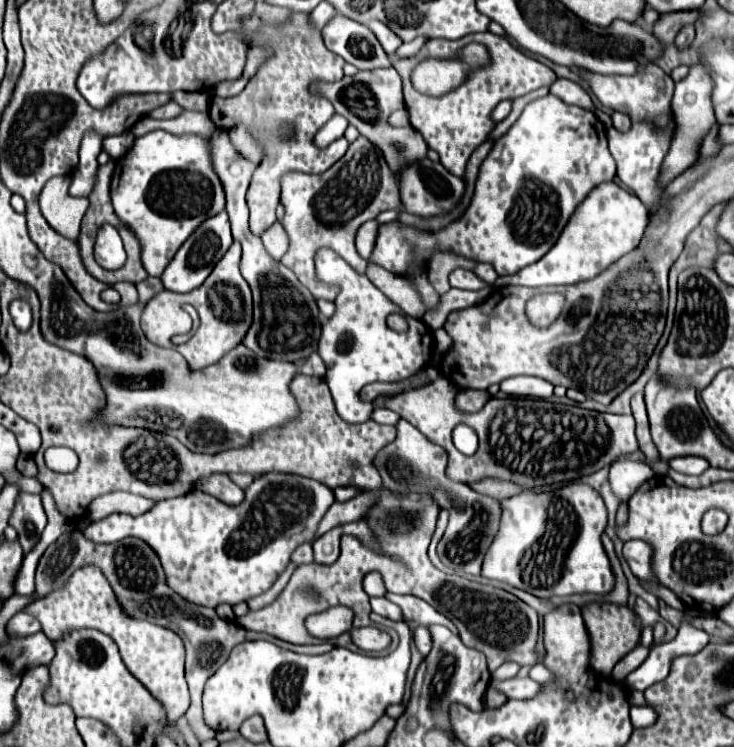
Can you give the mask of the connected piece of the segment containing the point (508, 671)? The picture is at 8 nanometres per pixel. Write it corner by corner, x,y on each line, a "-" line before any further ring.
508,661
508,663
504,663
500,669
496,669
492,677
496,677
496,679
510,679
510,677
516,677
518,671
520,671
520,665

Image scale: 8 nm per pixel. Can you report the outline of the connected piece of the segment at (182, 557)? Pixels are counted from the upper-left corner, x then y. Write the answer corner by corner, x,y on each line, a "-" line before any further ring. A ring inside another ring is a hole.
266,473
256,477
244,489
244,501
240,505
220,503
220,499
212,499
212,495
204,495
202,491
194,489
182,497
160,501
150,511
136,517
126,513
114,513
100,521
88,521
88,525
80,531
92,543
116,543
124,537
142,539
160,557
168,587
184,601
212,609
222,603
234,607
236,603
262,595
272,587
272,583
288,567
294,549
304,543
312,543
306,539
314,535
324,513
334,501
334,491
320,481
290,473

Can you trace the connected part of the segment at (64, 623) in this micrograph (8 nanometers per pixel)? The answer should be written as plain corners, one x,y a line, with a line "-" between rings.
96,567
94,571
76,571
72,579
68,579
68,583
54,595
32,603
28,607
28,613
32,613
42,623
42,631
52,641
60,639
66,629
90,627
110,635
116,641
120,657
128,671
150,691
150,695
156,701
162,703
168,721
176,723
188,711
190,695
184,679
184,645
170,629
142,619
126,617
120,605
116,603
116,597
112,595
108,581
104,581
104,575
100,575

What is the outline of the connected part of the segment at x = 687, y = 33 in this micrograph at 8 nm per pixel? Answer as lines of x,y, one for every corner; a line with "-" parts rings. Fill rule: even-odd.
684,27
684,29
678,33
674,45
676,45
680,51
684,51
684,49
688,49
688,47
692,45
692,39
694,39
694,27

